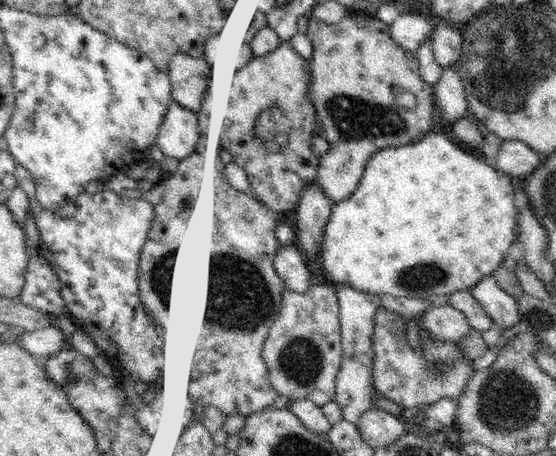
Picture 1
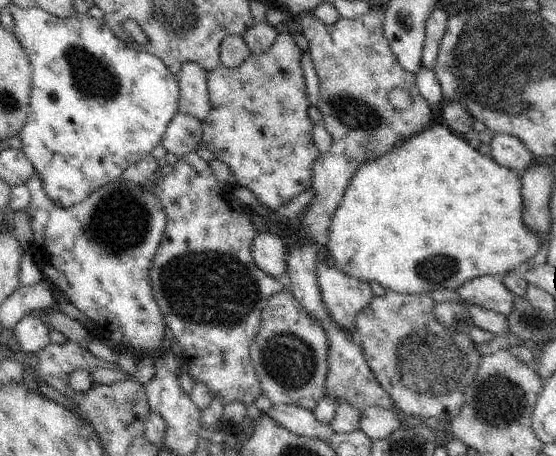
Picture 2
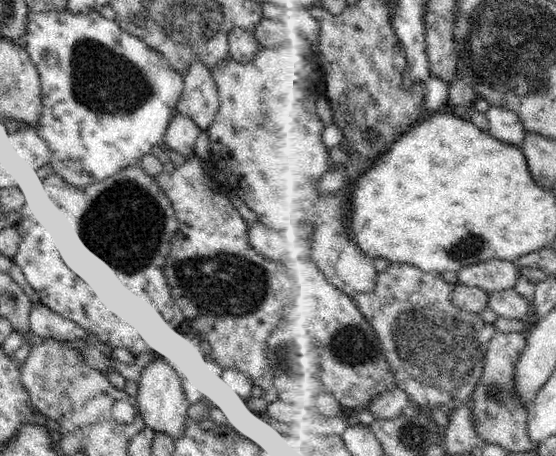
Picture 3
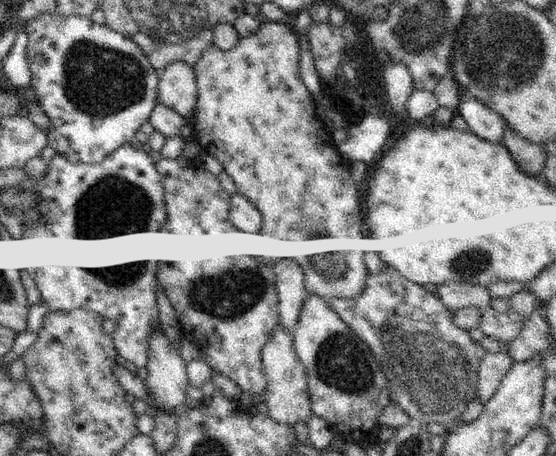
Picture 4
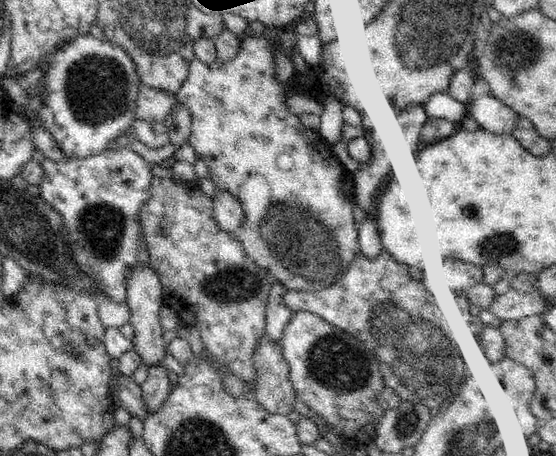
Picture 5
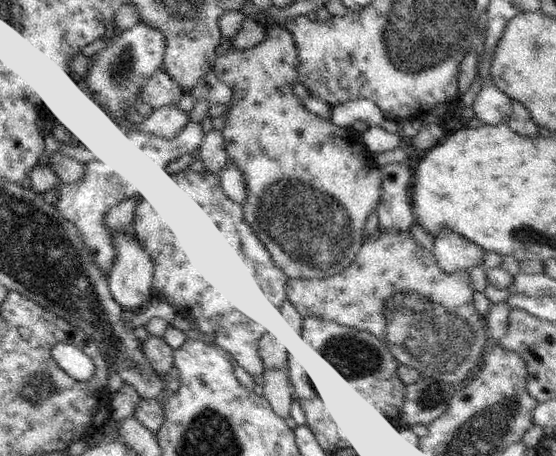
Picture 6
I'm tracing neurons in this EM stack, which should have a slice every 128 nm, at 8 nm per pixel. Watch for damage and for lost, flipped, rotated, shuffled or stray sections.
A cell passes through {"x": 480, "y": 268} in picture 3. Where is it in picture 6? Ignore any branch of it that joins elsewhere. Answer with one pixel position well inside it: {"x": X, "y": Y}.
{"x": 458, "y": 255}

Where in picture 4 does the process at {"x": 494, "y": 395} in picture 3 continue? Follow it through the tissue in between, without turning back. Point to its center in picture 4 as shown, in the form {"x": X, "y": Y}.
{"x": 492, "y": 370}

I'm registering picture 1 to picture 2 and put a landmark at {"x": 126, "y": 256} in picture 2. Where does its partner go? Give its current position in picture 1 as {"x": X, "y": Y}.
{"x": 120, "y": 254}

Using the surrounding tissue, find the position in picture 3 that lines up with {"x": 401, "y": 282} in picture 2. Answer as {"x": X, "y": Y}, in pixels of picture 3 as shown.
{"x": 407, "y": 271}

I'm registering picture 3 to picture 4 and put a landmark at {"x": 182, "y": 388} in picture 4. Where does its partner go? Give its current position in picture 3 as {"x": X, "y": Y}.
{"x": 174, "y": 387}

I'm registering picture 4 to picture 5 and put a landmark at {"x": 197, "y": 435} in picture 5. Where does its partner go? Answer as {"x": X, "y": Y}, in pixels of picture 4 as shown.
{"x": 211, "y": 443}

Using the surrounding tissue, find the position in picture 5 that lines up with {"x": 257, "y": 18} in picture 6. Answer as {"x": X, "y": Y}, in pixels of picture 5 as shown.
{"x": 229, "y": 38}

